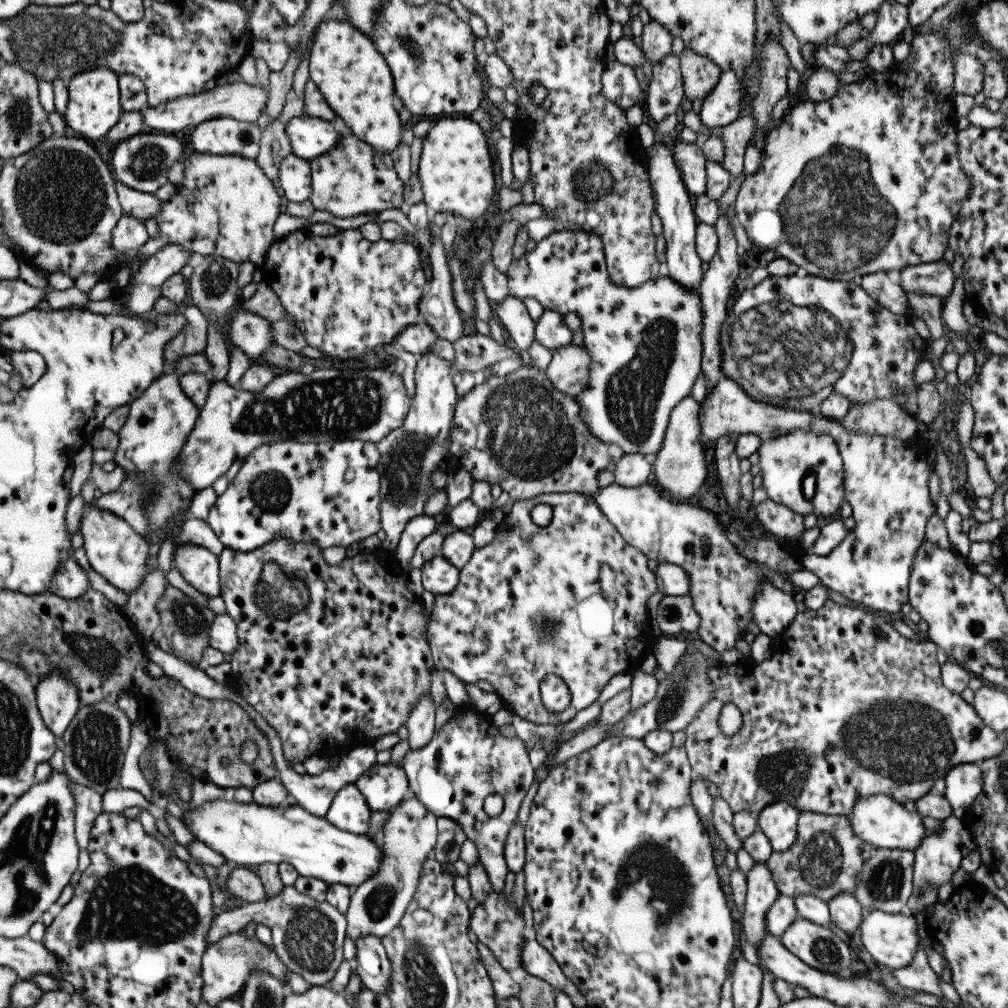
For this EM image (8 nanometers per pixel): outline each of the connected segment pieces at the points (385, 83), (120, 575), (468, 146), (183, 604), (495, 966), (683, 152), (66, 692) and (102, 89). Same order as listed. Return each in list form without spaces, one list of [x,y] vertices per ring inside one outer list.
[[[327,20],[316,28],[307,59],[308,80],[359,140],[391,152],[401,136],[401,121],[392,105],[393,78],[369,36],[347,22]]]
[[[87,503],[82,508],[78,527],[89,566],[109,584],[129,596],[145,582],[145,560],[149,556],[149,545],[122,518]]]
[[[469,118],[435,120],[422,136],[416,175],[422,192],[422,202],[431,214],[449,211],[457,219],[477,220],[493,203],[497,187],[493,183],[489,140],[479,125]]]
[[[165,583],[163,592],[159,598],[156,598],[154,607],[159,617],[158,628],[172,648],[171,654],[183,662],[197,664],[203,649],[208,646],[207,631],[215,614],[211,613],[205,605],[197,604],[192,598],[169,583]]]
[[[477,942],[476,949],[480,962],[485,968],[487,977],[492,984],[492,989],[496,999],[504,999],[510,996],[516,996],[518,993],[518,984],[513,982],[509,977],[509,973],[505,969],[501,969],[499,963],[495,961],[491,951],[485,945]]]
[[[677,141],[672,149],[672,157],[679,169],[681,180],[689,194],[704,194],[706,187],[705,161],[699,142]]]
[[[52,668],[34,687],[34,696],[43,724],[55,738],[62,738],[81,706],[74,684]]]
[[[95,68],[74,75],[67,80],[68,101],[62,112],[64,124],[78,132],[83,138],[95,140],[105,137],[107,131],[119,120],[120,107],[117,75],[105,68]]]

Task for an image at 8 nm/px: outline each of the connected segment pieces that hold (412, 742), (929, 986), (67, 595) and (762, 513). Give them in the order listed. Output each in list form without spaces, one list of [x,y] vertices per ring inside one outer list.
[[[427,696],[419,698],[409,711],[407,720],[404,722],[407,729],[409,749],[421,748],[435,732],[433,727],[434,718],[434,702]]]
[[[929,939],[920,940],[913,960],[904,968],[893,970],[891,974],[901,988],[927,992],[927,994],[933,994],[936,998],[941,998],[941,988],[937,976],[929,967],[925,957],[925,949],[930,947],[931,941]]]
[[[73,557],[67,558],[67,560],[59,564],[50,576],[50,593],[67,600],[81,596],[89,587],[85,571],[76,564]]]
[[[766,499],[756,504],[755,512],[759,522],[773,538],[780,541],[797,543],[800,534],[806,529],[800,514],[790,508]]]

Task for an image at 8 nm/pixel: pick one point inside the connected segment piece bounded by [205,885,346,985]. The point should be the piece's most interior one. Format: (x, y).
(307, 936)

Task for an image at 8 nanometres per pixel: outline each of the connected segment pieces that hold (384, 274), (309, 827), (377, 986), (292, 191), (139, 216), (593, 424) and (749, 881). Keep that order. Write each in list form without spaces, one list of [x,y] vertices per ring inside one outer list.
[[[307,228],[297,229],[279,240],[274,240],[259,267],[262,274],[262,281],[267,286],[270,286],[271,290],[277,295],[281,306],[292,316],[295,326],[306,338],[308,345],[311,348],[317,348],[319,352],[325,354],[324,356],[333,356],[338,360],[352,358],[356,364],[358,364],[363,354],[371,352],[375,346],[391,343],[392,338],[402,328],[405,328],[405,325],[415,323],[415,318],[417,318],[417,314],[419,313],[418,307],[422,296],[421,292],[426,289],[427,285],[423,270],[421,269],[418,249],[401,239],[396,241],[379,239],[377,242],[371,242],[370,240],[365,240],[358,229],[338,229],[333,236],[324,237],[315,236]]]
[[[206,800],[201,805],[193,805],[191,802],[180,802],[179,806],[185,809],[182,823],[186,829],[205,846],[220,854],[230,864],[239,864],[243,867],[249,864],[263,864],[264,862],[278,865],[286,862],[293,866],[298,876],[318,878],[327,884],[342,884],[355,888],[364,883],[378,869],[382,859],[382,850],[377,839],[364,834],[353,834],[335,828],[324,818],[313,816],[300,806],[287,801],[274,807],[266,807],[249,802],[242,804],[233,800]]]
[[[361,936],[354,942],[354,946],[355,973],[361,979],[363,988],[386,995],[391,978],[391,964],[380,939],[375,936]]]
[[[288,154],[278,166],[277,182],[289,202],[307,203],[312,191],[309,161]]]
[[[114,177],[114,189],[120,204],[122,215],[135,218],[141,222],[149,218],[157,219],[161,202],[154,193],[139,192],[125,186]]]
[[[562,229],[538,240],[532,251],[525,252],[521,257],[511,260],[505,274],[509,295],[518,299],[533,298],[533,300],[537,300],[541,304],[543,309],[556,310],[562,315],[568,312],[575,312],[579,316],[581,321],[580,329],[583,331],[582,345],[590,354],[590,367],[586,387],[583,389],[583,392],[575,396],[575,401],[579,405],[579,416],[581,416],[581,420],[584,422],[584,427],[587,428],[589,435],[595,436],[599,442],[619,446],[622,454],[641,454],[650,465],[653,464],[655,454],[659,451],[663,436],[665,435],[671,409],[681,399],[689,396],[691,386],[695,382],[697,374],[700,373],[700,360],[703,350],[700,337],[702,329],[702,304],[698,290],[678,285],[664,273],[650,280],[649,284],[642,285],[641,287],[625,288],[624,286],[617,286],[609,280],[606,264],[604,263],[602,244],[598,236],[590,231],[585,232],[576,229]]]
[[[753,863],[744,875],[746,894],[741,910],[741,929],[746,942],[756,949],[763,936],[769,934],[765,927],[765,912],[779,894],[764,863]]]

